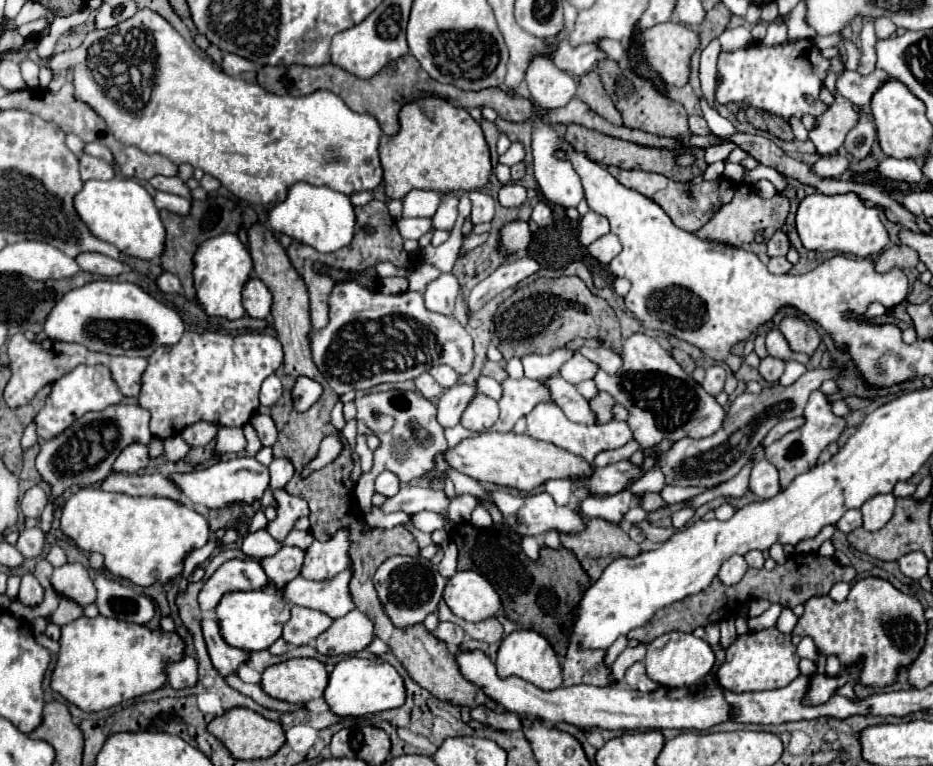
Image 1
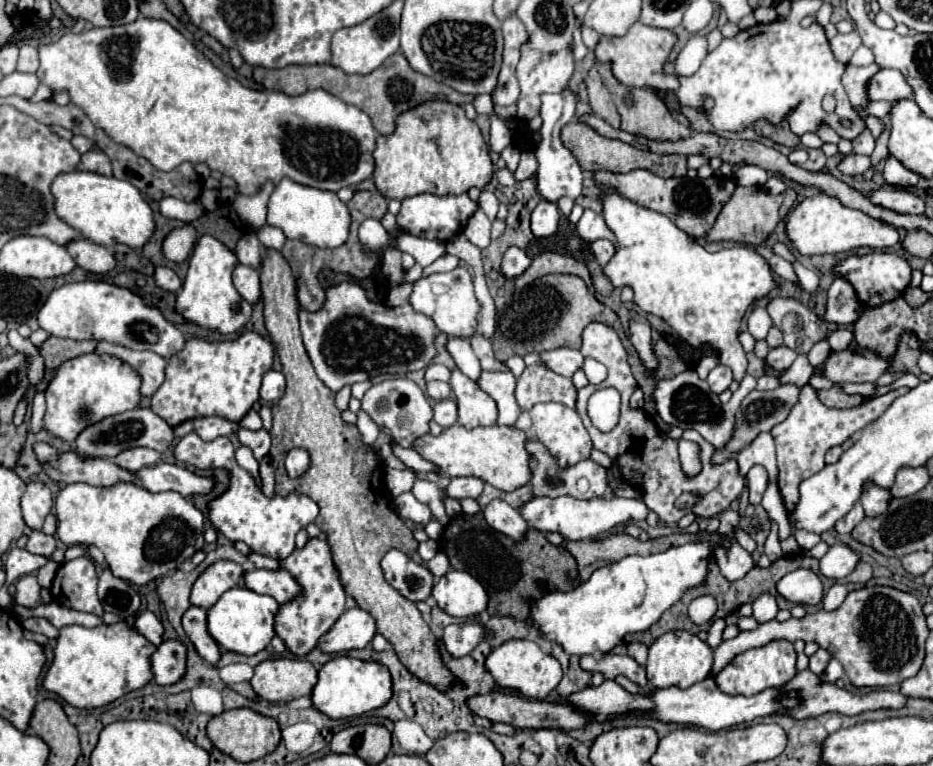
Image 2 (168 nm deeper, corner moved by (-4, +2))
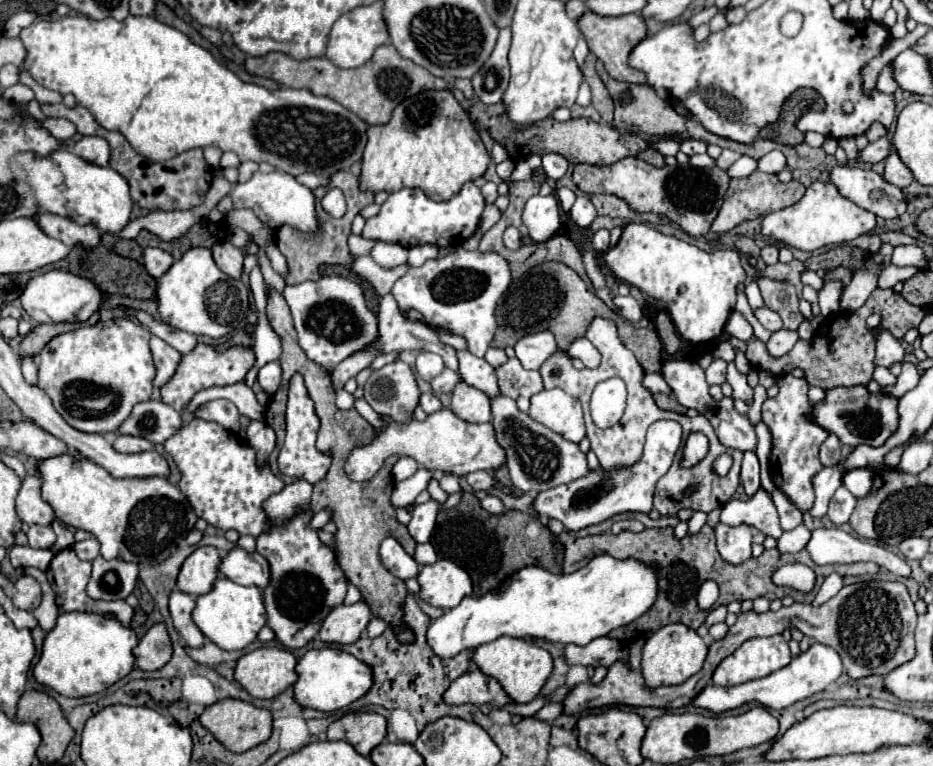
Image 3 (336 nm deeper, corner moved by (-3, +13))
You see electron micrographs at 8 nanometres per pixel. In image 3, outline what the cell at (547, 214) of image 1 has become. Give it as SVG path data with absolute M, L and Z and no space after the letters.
M534 195L526 201L524 213L522 213L524 225L528 227L530 237L540 243L548 241L558 227L560 227L560 211L558 211L558 201L554 195Z

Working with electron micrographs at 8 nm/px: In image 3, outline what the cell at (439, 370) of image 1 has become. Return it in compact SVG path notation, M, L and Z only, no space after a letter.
M420 353L416 359L416 371L424 381L432 381L444 371L444 361L436 353Z

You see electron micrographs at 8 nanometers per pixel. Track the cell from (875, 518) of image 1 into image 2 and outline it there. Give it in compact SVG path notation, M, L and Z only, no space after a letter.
M867 486L863 496L861 496L861 504L865 508L865 516L881 516L881 512L885 512L885 508L889 508L889 500L891 500L891 492L879 486Z

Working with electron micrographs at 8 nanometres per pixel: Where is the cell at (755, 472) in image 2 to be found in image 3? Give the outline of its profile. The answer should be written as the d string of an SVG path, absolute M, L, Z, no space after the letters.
M752 451L744 453L742 471L740 471L740 483L742 483L748 497L752 497L760 489L760 463L758 463L756 453L752 453Z

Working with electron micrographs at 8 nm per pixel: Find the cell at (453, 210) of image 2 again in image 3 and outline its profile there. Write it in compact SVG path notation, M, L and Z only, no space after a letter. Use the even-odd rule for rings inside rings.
M466 183L460 189L460 193L456 193L450 201L442 201L442 203L428 199L422 193L422 189L400 189L388 195L378 215L366 219L362 237L382 241L382 243L396 243L406 249L424 243L436 247L458 247L476 233L484 207L486 207L484 197L474 183ZM458 237L460 243L454 243Z

